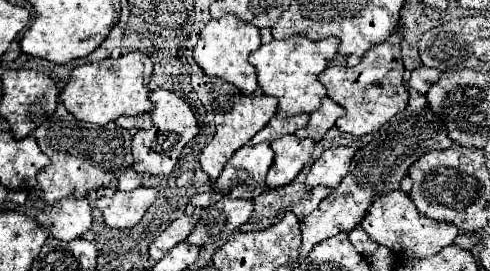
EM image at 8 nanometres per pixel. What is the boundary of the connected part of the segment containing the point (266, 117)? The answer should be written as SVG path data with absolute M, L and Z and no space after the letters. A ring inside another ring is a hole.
M224 95L214 101L214 123L216 123L216 135L214 139L202 149L200 153L200 165L206 171L210 179L216 179L224 163L232 157L236 149L246 145L274 115L276 115L276 97L260 95L260 97L248 97L248 95Z

